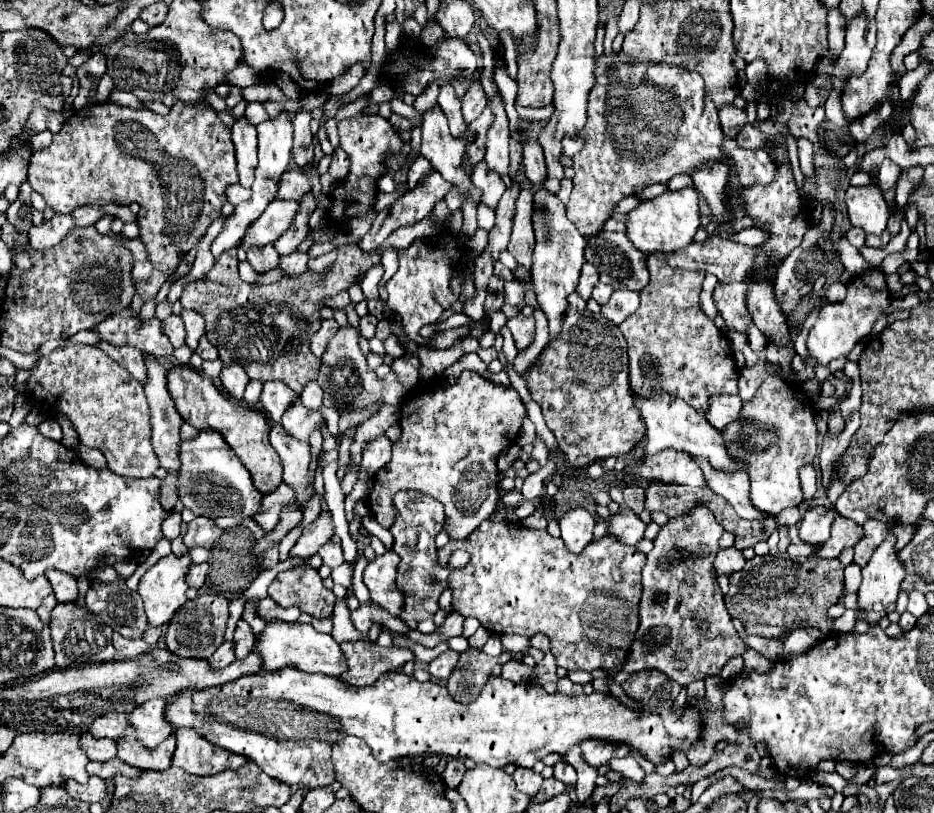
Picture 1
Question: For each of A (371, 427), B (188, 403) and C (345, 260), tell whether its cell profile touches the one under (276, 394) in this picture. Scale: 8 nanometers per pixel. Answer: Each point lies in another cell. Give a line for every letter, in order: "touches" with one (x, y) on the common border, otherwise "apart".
A: apart
B: touches (266, 415)
C: touches (284, 383)

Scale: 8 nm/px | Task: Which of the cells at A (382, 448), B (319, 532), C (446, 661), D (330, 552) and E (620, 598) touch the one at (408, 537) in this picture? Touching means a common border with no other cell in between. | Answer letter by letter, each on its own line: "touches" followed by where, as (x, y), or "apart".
A: apart
B: apart
C: apart
D: apart
E: touches (438, 561)

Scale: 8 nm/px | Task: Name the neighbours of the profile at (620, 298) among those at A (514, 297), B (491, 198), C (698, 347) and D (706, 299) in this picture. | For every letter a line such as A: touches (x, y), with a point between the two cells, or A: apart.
A: apart
B: apart
C: touches (633, 311)
D: apart

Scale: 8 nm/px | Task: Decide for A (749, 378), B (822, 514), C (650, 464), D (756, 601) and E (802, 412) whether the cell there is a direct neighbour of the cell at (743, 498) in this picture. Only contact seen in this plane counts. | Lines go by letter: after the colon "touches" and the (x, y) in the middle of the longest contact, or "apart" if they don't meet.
A: apart
B: apart
C: touches (701, 470)
D: apart
E: touches (750, 496)

